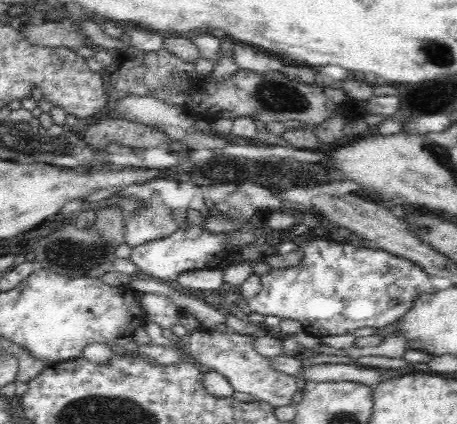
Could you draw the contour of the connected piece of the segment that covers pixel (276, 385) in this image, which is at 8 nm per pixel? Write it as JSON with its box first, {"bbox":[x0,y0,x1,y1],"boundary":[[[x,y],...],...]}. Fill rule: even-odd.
{"bbox":[183,327,296,408],"boundary":[[[201,327],[186,336],[183,352],[187,359],[224,376],[230,382],[233,392],[250,394],[256,400],[266,402],[274,408],[294,403],[292,396],[296,392],[296,379],[289,374],[274,371],[269,359],[257,354],[252,347],[252,337],[242,336],[231,330],[216,332]]]}

